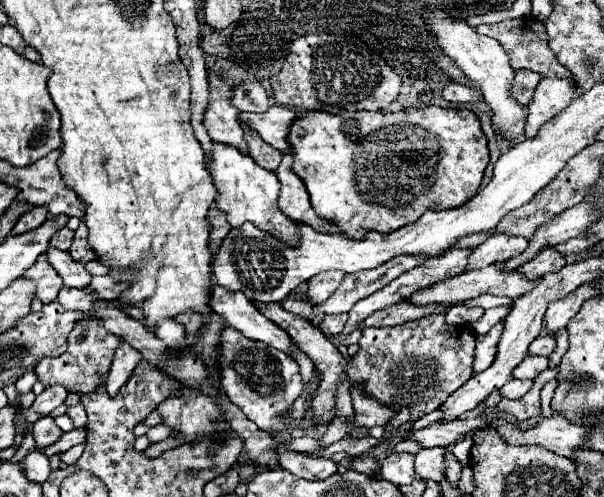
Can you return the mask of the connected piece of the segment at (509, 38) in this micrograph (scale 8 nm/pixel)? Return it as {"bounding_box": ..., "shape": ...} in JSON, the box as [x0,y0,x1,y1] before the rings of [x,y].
{"bounding_box":[478,17,572,77],"shape":[[[532,17],[508,19],[508,21],[502,21],[502,23],[496,23],[496,25],[478,25],[478,33],[496,39],[504,47],[504,51],[510,57],[512,69],[530,69],[530,71],[536,71],[536,73],[540,73],[544,77],[560,77],[560,75],[562,77],[572,77],[570,71],[566,67],[562,67],[558,63],[556,55],[550,51],[544,23],[540,23],[540,21],[532,19]]]}

